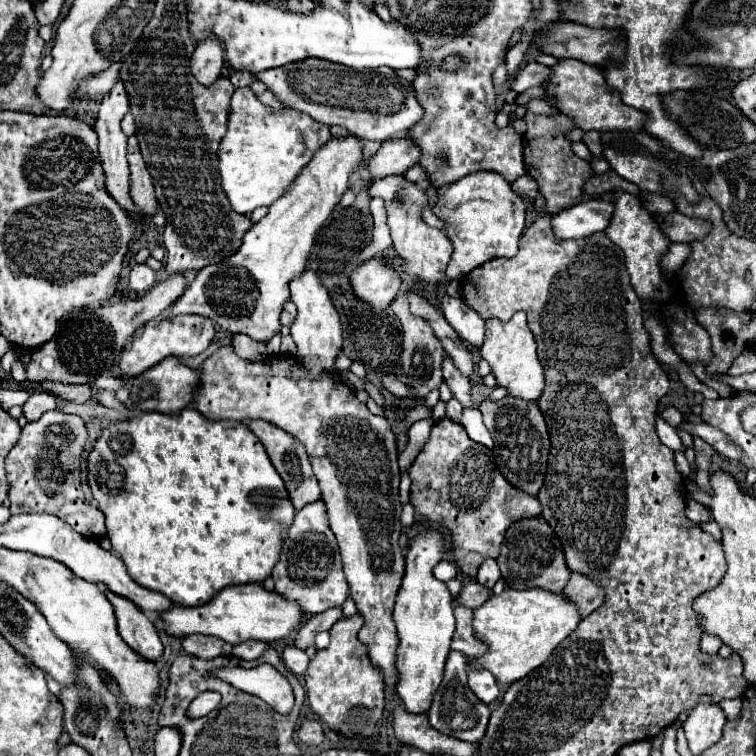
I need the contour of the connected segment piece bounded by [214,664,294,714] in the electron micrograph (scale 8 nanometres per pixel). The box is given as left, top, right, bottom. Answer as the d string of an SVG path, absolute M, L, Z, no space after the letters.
M260 664L252 670L244 668L220 668L214 670L214 676L234 684L234 688L254 694L268 702L278 714L290 714L294 708L294 694L290 682L272 666Z

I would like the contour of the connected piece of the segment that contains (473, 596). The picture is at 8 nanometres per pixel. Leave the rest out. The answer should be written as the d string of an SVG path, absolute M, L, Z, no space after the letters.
M468 582L464 588L462 588L462 592L458 594L458 604L462 604L462 606L468 606L468 608L472 608L472 610L476 610L478 606L482 606L486 600L488 600L488 596L492 594L492 590L490 588L486 588L486 586L480 586L478 582Z

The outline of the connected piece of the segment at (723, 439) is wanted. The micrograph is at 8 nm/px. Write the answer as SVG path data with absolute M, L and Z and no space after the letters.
M700 422L700 424L682 424L680 428L684 428L690 434L700 436L704 442L708 442L714 450L718 450L720 454L724 454L730 460L740 460L742 458L742 448L738 448L738 444L734 444L722 430Z

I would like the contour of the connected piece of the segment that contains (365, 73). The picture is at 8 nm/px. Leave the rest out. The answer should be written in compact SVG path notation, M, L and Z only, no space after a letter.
M306 58L280 68L270 68L256 76L284 106L296 108L322 124L344 126L350 134L366 140L386 142L396 138L400 132L416 126L424 116L424 108L416 98L414 86L390 68L354 70L330 60Z

